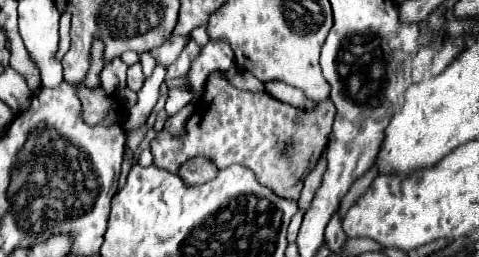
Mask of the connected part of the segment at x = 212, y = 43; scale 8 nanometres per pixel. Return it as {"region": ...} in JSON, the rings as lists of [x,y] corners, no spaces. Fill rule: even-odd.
{"region":[[[209,39],[205,47],[201,47],[201,53],[193,61],[191,69],[187,71],[187,85],[175,87],[179,91],[195,91],[197,97],[201,97],[207,77],[213,71],[229,71],[235,67],[233,51],[225,39]]]}

